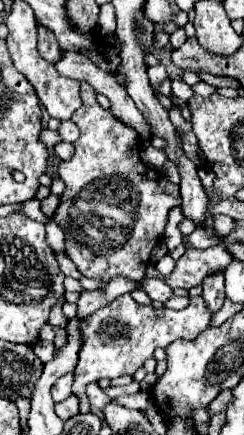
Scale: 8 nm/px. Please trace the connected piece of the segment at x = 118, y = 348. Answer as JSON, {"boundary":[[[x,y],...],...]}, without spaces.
{"boundary":[[[130,294],[120,296],[112,304],[96,310],[82,322],[84,344],[80,350],[80,360],[74,370],[74,384],[72,392],[79,400],[80,413],[90,412],[90,403],[85,390],[90,382],[98,382],[102,378],[118,378],[126,374],[136,374],[142,364],[154,356],[154,350],[160,346],[168,346],[174,340],[186,338],[192,340],[200,332],[210,326],[212,312],[202,304],[202,298],[190,298],[190,304],[184,310],[170,310],[162,308],[156,310],[152,306],[138,304]]]}

